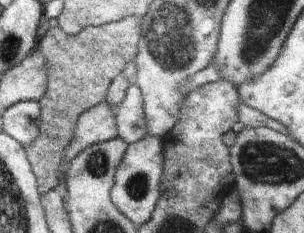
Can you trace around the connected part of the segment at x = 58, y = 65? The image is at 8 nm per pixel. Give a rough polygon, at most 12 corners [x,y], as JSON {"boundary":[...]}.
{"boundary":[[140,17],[51,27],[36,50],[50,71],[41,133],[23,148],[40,195],[80,114],[136,59]]}

